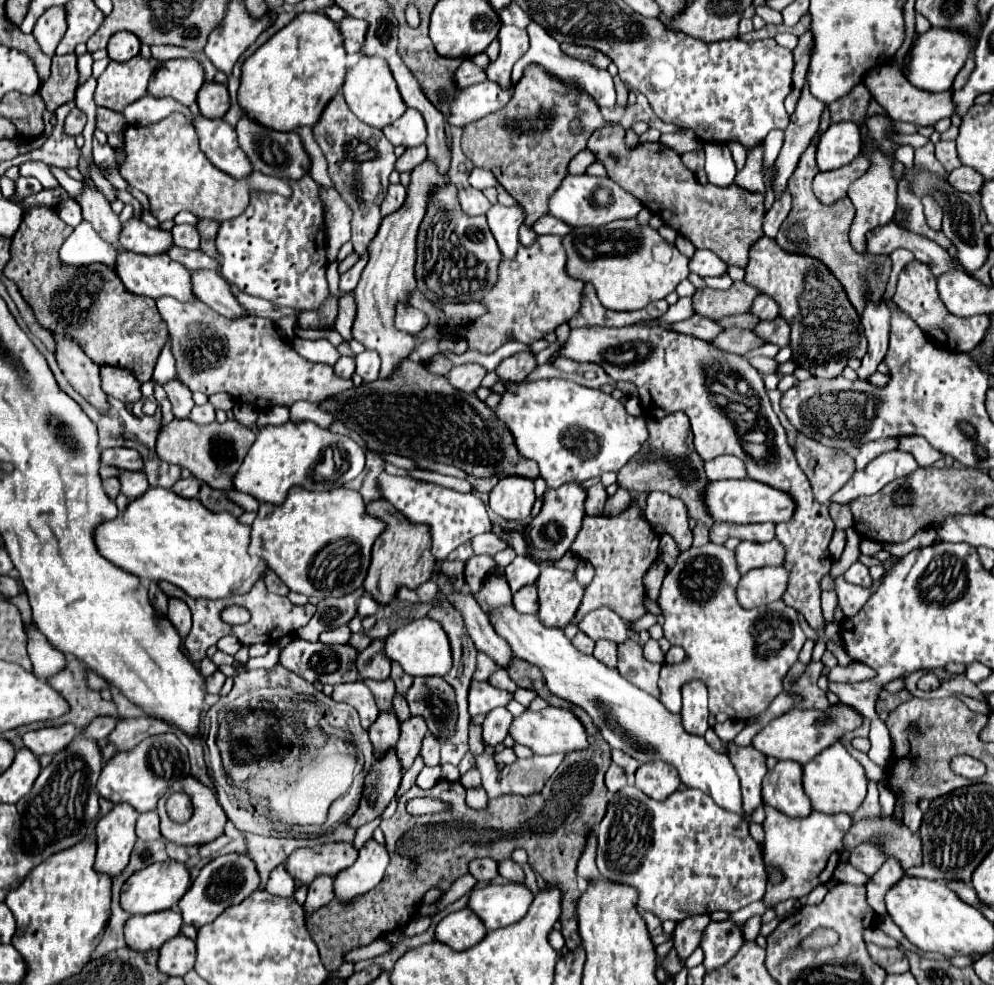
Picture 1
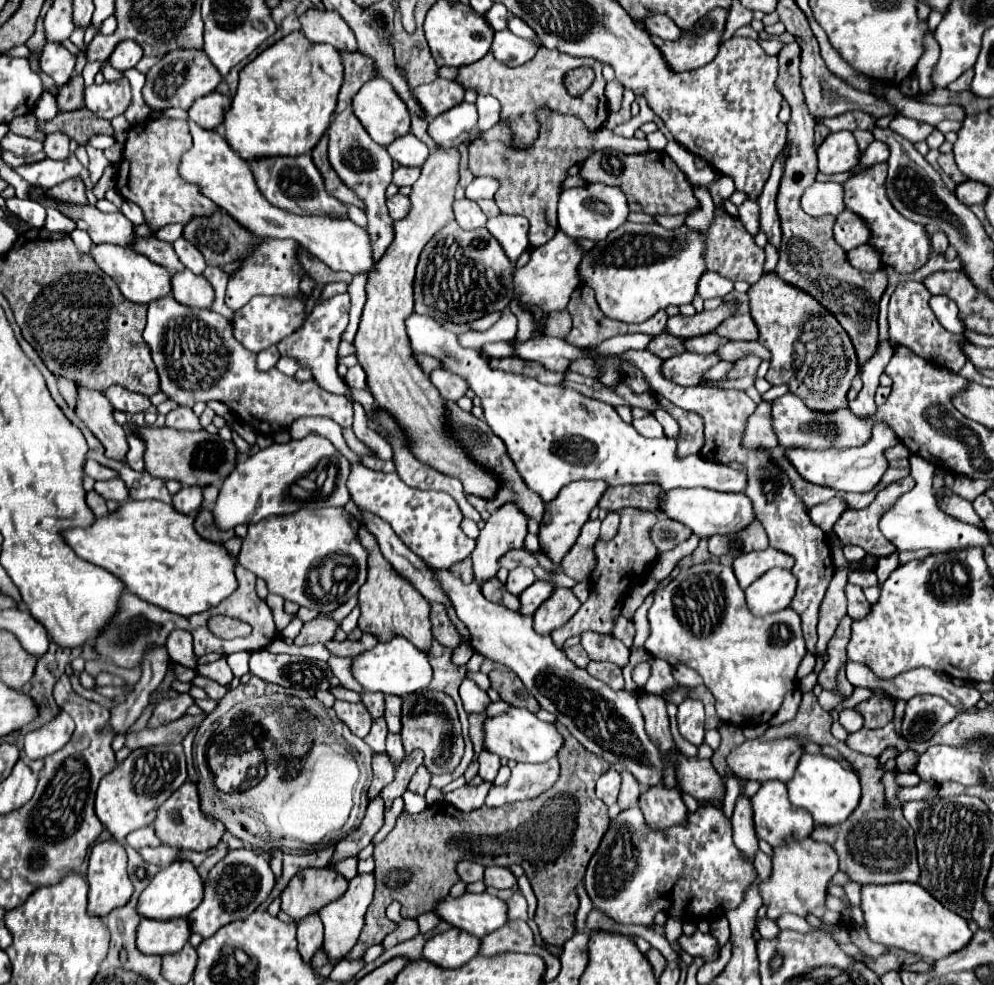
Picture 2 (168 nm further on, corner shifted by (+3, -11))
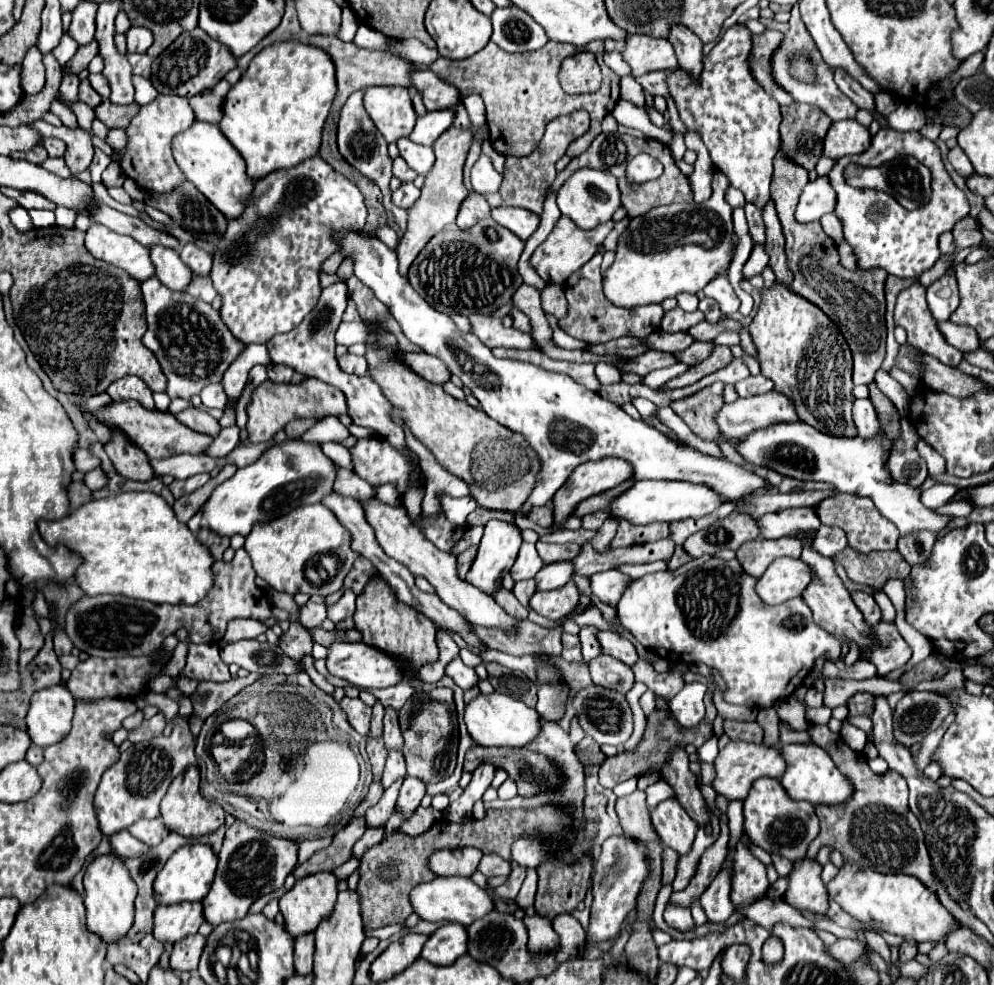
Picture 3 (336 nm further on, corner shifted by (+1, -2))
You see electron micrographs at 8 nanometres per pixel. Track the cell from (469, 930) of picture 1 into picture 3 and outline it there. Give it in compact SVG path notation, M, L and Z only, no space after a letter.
M447 923L425 943L421 957L435 965L451 965L467 953L467 931L461 923Z

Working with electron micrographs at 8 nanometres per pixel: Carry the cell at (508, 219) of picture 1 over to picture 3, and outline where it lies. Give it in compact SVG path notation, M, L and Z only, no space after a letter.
M507 205L491 209L491 217L499 225L513 231L523 241L527 241L533 235L533 231L539 227L539 215L533 215L533 211L513 209L513 207L507 207Z

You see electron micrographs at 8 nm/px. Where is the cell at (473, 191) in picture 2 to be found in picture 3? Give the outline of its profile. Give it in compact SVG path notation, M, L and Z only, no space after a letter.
M483 153L471 169L471 183L475 193L495 193L501 187L503 177L495 171L491 159Z

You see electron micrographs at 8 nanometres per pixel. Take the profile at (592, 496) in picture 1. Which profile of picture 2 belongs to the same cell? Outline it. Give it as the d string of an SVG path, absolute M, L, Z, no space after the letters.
M587 520L585 526L581 528L581 534L571 548L571 552L563 558L563 572L571 576L577 582L583 582L589 578L591 570L595 568L595 556L593 556L593 544L599 536L599 524L601 520Z

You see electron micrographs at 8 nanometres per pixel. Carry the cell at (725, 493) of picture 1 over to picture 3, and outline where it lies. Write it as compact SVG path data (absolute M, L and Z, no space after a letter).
M635 481L627 491L617 495L609 507L607 515L615 521L629 521L633 525L649 525L655 521L663 523L673 523L673 521L683 521L683 519L697 519L703 515L713 513L723 501L719 495L709 489L707 485L695 485L687 481Z

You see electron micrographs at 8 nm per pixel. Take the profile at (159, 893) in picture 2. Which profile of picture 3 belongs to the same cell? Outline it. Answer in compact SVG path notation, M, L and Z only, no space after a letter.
M197 843L197 845L185 845L177 849L171 859L165 863L161 873L155 879L155 899L161 905L173 905L173 903L183 903L183 901L201 901L215 879L217 871L217 855L211 845L207 843Z

